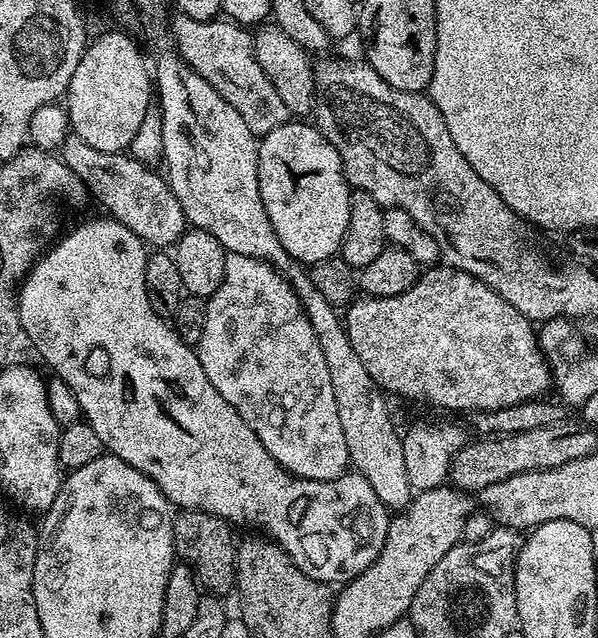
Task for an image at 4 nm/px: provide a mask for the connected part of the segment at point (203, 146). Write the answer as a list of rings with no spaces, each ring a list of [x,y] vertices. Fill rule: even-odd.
[[[167,47],[164,53],[159,53],[153,57],[153,89],[157,94],[157,104],[161,111],[161,139],[164,141],[162,164],[167,165],[165,176],[167,184],[170,185],[173,195],[177,195],[177,203],[181,203],[181,207],[185,211],[188,222],[194,228],[205,231],[209,235],[213,235],[213,239],[217,239],[217,243],[221,243],[221,247],[228,253],[236,253],[237,255],[249,255],[256,257],[262,261],[268,261],[279,274],[287,278],[287,281],[293,287],[293,291],[297,295],[299,304],[303,306],[303,311],[307,318],[311,321],[313,327],[313,335],[317,335],[317,343],[321,343],[321,355],[325,355],[325,367],[329,367],[329,379],[333,383],[333,399],[337,399],[337,416],[341,419],[341,431],[345,431],[345,447],[350,464],[353,466],[354,472],[360,473],[361,476],[369,483],[369,487],[373,487],[373,491],[377,495],[377,499],[381,499],[381,503],[386,505],[388,510],[402,511],[410,504],[413,496],[413,490],[407,472],[405,471],[405,451],[403,450],[403,439],[400,430],[395,430],[395,425],[391,422],[391,413],[387,410],[388,398],[385,396],[384,390],[376,385],[375,381],[369,375],[369,371],[365,371],[365,363],[361,363],[357,351],[353,351],[353,343],[349,343],[349,335],[347,334],[347,326],[341,320],[337,309],[326,301],[324,296],[317,291],[313,283],[310,281],[310,275],[305,271],[304,266],[293,260],[285,251],[285,247],[281,247],[281,239],[277,239],[277,231],[273,231],[273,223],[269,223],[269,215],[265,215],[265,203],[261,203],[261,187],[259,186],[259,176],[257,175],[257,163],[259,162],[259,141],[256,134],[249,131],[249,126],[245,124],[245,119],[241,119],[241,115],[237,115],[234,107],[229,107],[229,103],[225,103],[225,99],[221,99],[221,95],[217,95],[217,91],[213,91],[213,87],[209,87],[209,83],[205,83],[205,79],[201,79],[201,75],[197,75],[197,71],[190,69],[174,48]]]

